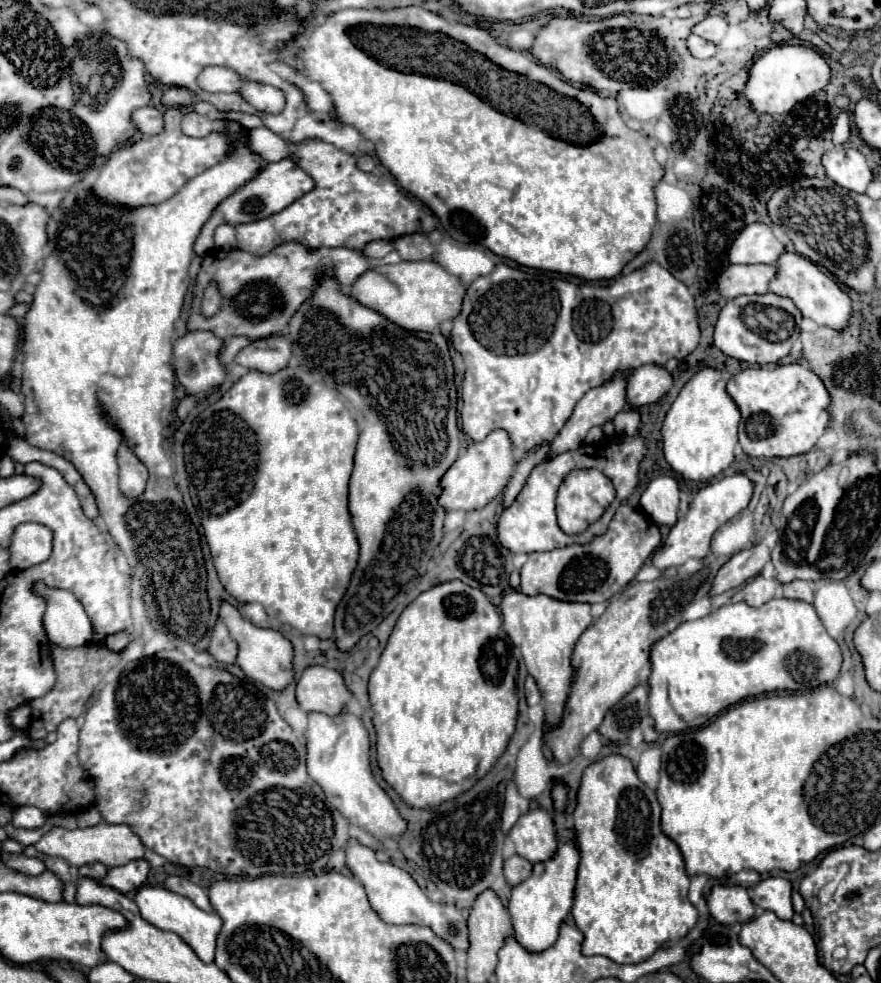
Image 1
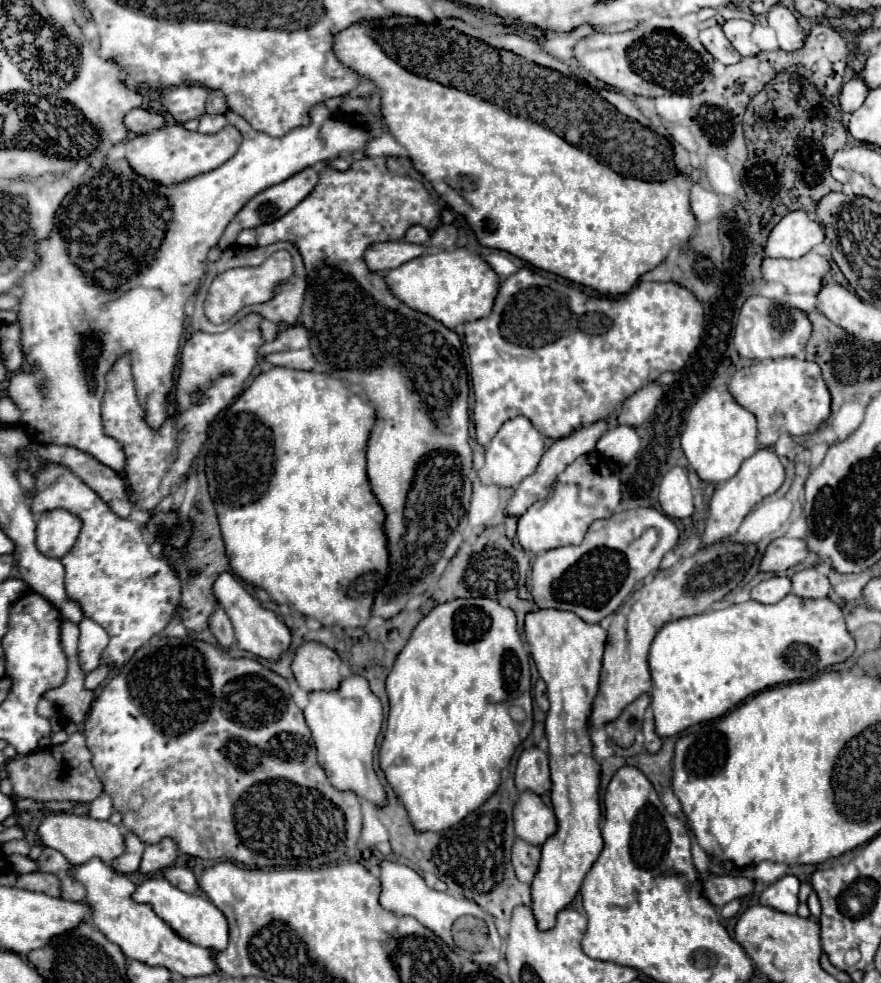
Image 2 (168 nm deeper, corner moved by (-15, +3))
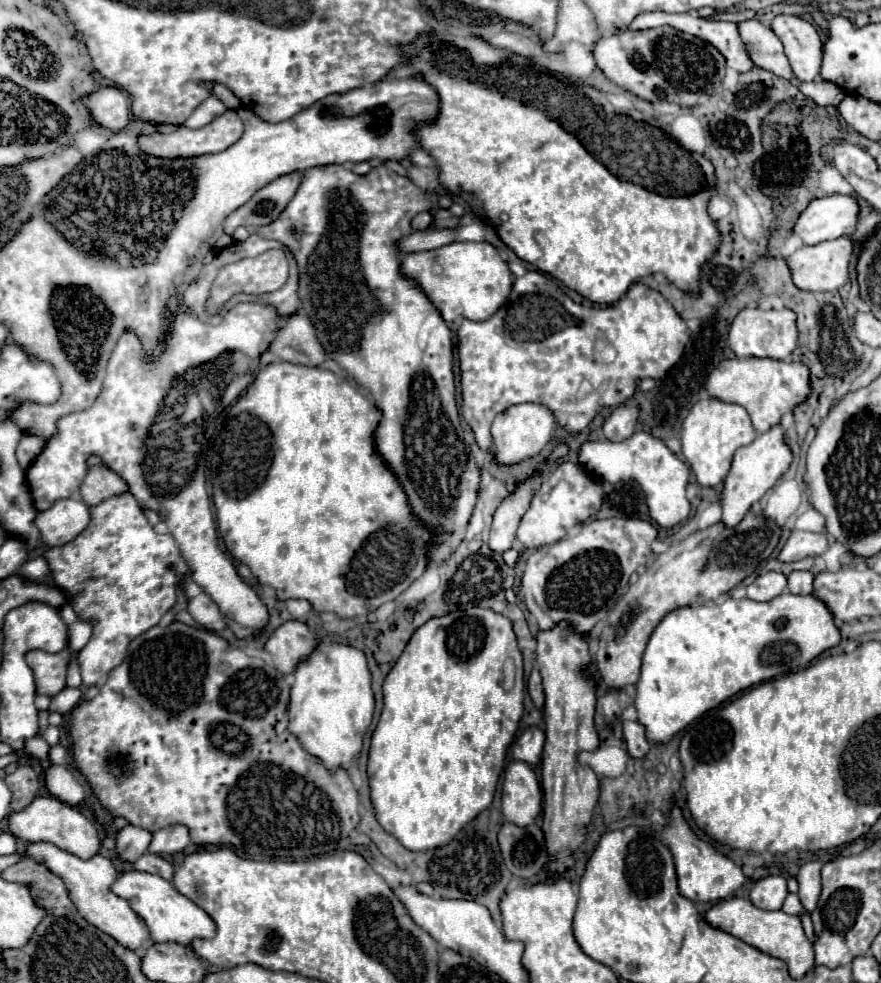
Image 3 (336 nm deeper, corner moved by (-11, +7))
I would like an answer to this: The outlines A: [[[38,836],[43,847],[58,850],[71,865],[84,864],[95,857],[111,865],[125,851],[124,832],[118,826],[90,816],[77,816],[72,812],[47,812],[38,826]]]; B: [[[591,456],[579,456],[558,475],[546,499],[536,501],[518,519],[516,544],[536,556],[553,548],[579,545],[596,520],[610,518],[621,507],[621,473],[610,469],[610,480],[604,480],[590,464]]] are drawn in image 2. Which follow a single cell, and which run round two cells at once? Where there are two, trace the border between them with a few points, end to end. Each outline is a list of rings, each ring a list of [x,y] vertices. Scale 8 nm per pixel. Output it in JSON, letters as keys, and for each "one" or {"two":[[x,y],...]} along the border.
{"A":"one","B":"one"}

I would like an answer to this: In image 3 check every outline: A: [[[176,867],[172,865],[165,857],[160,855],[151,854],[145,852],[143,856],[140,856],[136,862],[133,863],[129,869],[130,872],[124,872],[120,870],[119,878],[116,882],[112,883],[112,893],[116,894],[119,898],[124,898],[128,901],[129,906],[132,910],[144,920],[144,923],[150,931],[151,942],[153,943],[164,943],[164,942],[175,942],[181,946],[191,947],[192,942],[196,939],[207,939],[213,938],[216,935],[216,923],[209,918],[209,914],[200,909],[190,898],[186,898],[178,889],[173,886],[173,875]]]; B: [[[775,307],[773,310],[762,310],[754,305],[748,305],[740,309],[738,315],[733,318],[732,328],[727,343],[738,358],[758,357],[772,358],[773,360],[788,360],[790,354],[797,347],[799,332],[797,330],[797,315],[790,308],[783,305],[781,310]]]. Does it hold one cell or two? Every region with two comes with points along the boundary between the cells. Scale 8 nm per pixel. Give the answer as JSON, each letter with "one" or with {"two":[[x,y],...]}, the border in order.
{"A":{"two":[[131,868],[154,873],[172,881]]},"B":"one"}

